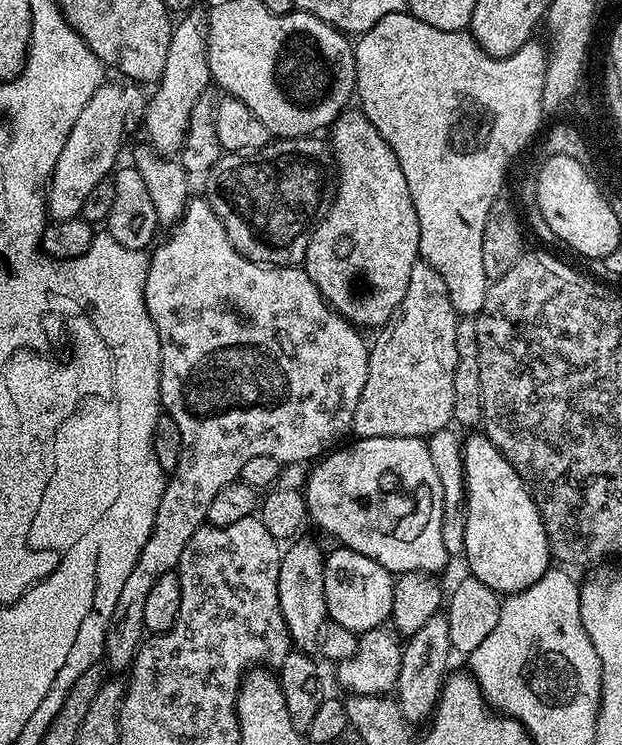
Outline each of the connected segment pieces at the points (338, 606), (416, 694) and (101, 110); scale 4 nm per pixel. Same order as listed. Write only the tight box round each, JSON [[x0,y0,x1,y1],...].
[[324,546,395,634],[394,614,454,726],[46,82,146,220]]

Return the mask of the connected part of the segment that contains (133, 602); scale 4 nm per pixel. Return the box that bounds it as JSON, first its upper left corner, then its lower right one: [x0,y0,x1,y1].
[104,198,369,669]

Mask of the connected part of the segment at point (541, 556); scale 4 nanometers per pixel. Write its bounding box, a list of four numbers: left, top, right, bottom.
[463,434,550,594]

